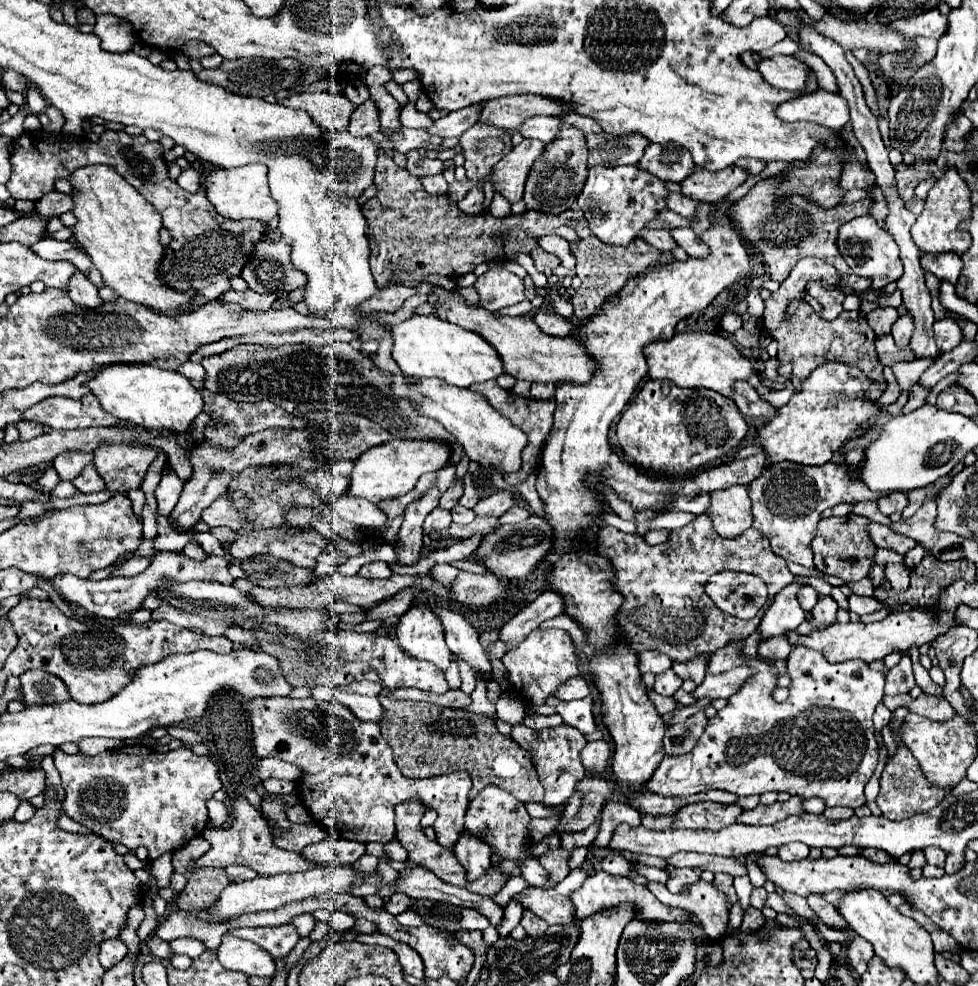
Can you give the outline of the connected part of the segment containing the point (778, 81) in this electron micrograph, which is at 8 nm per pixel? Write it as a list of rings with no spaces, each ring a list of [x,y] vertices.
[[[772,56],[764,58],[758,64],[758,72],[764,76],[768,84],[780,90],[804,94],[808,88],[810,66],[796,60],[794,56]]]

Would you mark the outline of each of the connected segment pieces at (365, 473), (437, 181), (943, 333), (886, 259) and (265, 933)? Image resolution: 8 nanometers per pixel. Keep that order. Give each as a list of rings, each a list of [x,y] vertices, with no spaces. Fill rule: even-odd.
[[[390,440],[386,444],[372,446],[356,460],[356,466],[350,474],[350,492],[374,504],[382,500],[400,498],[416,486],[422,474],[444,468],[450,456],[452,446],[446,440]]]
[[[442,174],[426,176],[426,178],[422,178],[422,184],[424,184],[426,192],[446,192],[448,190],[448,182],[444,180]]]
[[[936,320],[934,322],[934,334],[936,334],[936,344],[942,352],[954,350],[962,340],[962,328],[954,320]]]
[[[860,216],[840,226],[838,232],[838,250],[846,258],[848,266],[860,276],[872,276],[874,286],[882,288],[892,280],[898,280],[904,266],[898,256],[898,244],[892,240],[892,234],[878,226],[872,216]]]
[[[284,924],[274,928],[268,928],[268,926],[266,928],[232,928],[228,930],[228,934],[258,944],[274,960],[286,958],[290,950],[296,946],[296,942],[300,940],[294,924]]]

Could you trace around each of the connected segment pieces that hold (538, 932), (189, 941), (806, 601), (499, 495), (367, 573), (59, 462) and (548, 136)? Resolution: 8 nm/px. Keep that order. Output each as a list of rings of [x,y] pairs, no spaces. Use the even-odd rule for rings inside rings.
[[[524,910],[524,916],[522,916],[522,922],[520,922],[522,926],[524,926],[524,930],[526,930],[526,934],[528,936],[542,936],[544,934],[544,930],[548,930],[548,924],[544,924],[544,920],[540,920],[534,912],[530,912],[530,910]]]
[[[176,938],[170,942],[170,948],[176,954],[186,954],[190,958],[196,958],[202,954],[202,942],[196,938]]]
[[[804,586],[802,590],[797,593],[797,598],[804,608],[804,612],[810,612],[816,602],[818,602],[818,592],[812,588],[812,586]]]
[[[498,490],[486,498],[480,498],[478,504],[474,506],[474,512],[478,516],[502,516],[508,508],[512,508],[514,500],[510,496],[510,492],[506,490]]]
[[[370,562],[370,564],[366,564],[366,566],[360,568],[358,576],[368,578],[368,580],[374,580],[374,578],[378,578],[378,580],[386,580],[388,576],[392,576],[392,570],[390,570],[384,562]]]
[[[68,450],[54,458],[54,468],[62,480],[74,480],[92,460],[94,460],[92,452]]]
[[[534,116],[520,126],[520,134],[524,138],[538,138],[544,144],[556,140],[556,134],[564,122],[558,116]]]

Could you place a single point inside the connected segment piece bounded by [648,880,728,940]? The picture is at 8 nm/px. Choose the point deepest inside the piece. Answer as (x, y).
(706, 903)

